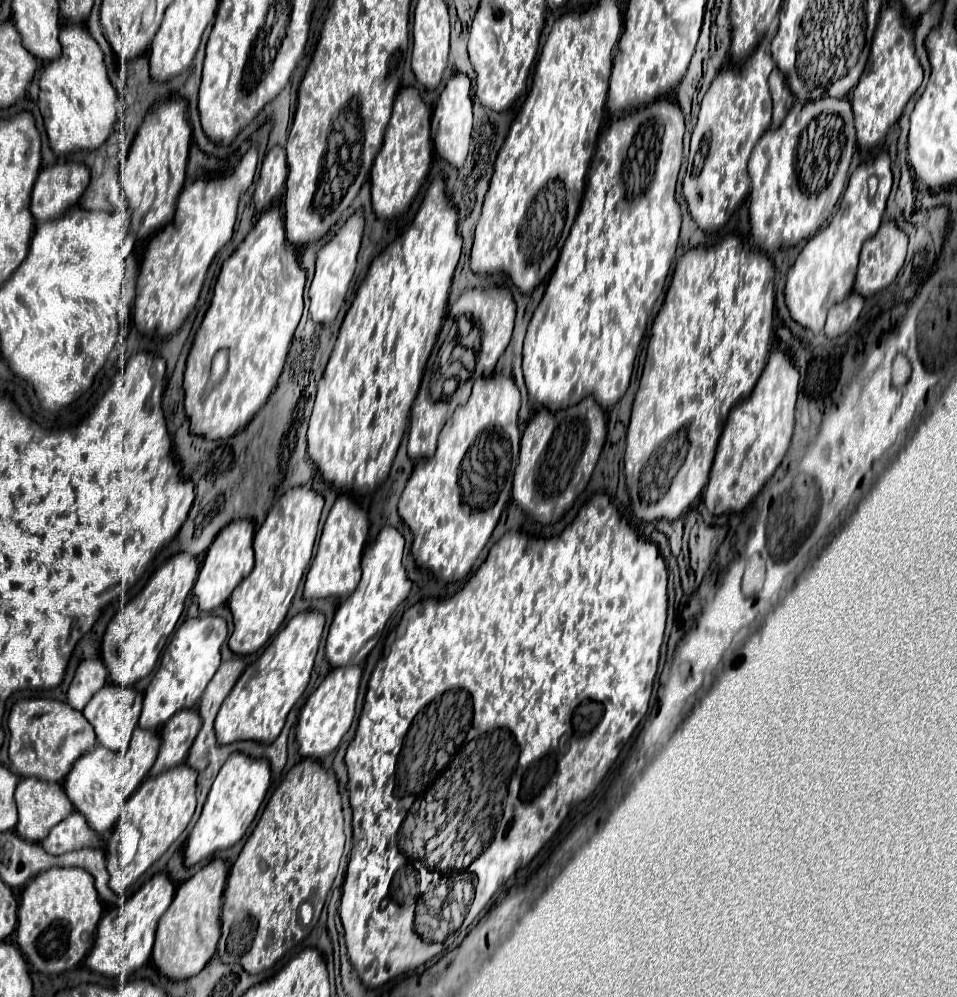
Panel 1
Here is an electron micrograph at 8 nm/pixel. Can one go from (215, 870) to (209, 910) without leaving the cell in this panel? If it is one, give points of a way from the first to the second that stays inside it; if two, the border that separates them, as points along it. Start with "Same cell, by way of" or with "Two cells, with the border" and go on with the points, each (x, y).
Same cell, by way of (219, 882)

